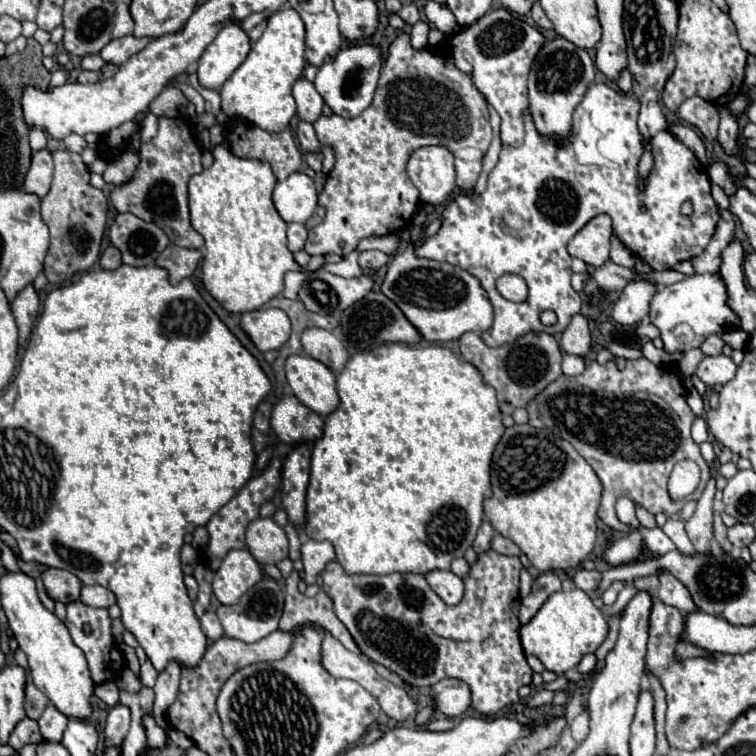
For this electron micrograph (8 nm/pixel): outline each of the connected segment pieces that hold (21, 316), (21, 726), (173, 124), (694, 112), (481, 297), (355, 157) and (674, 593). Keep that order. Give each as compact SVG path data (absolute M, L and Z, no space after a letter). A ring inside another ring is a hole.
M30 283L12 301L12 313L14 313L18 329L20 329L20 345L22 347L28 341L28 335L30 335L30 331L34 327L38 311L40 311L40 299L38 299L38 293L36 293L34 285Z
M24 717L24 719L16 725L16 729L12 731L8 745L18 751L18 749L22 749L22 747L28 745L28 743L40 743L40 741L42 741L42 735L40 735L40 731L38 731L38 723L36 723L34 719Z
M158 117L158 133L152 141L140 145L140 167L134 179L112 191L110 201L120 213L134 213L144 221L154 221L170 241L178 247L202 249L204 237L190 225L188 215L188 181L192 175L202 171L200 147L190 129L182 119Z
M690 97L680 105L678 115L690 125L698 127L706 139L716 139L720 117L710 101L704 101L702 97Z
M406 247L402 253L392 257L380 291L402 309L422 339L430 343L456 341L468 331L482 333L492 325L494 319L488 295L476 277L450 263L420 259L414 255L412 247Z
M402 33L400 37L396 37L396 41L390 45L388 59L380 71L380 81L378 81L378 89L376 89L372 105L354 119L344 119L338 115L330 115L330 117L320 115L314 121L314 131L322 145L332 145L336 153L336 165L324 183L324 191L318 195L318 205L326 209L326 217L320 225L310 229L304 249L308 255L334 253L340 257L346 257L348 253L352 253L358 241L364 237L390 235L412 223L412 215L416 207L420 205L420 197L416 187L408 181L406 161L416 147L444 145L456 157L458 187L472 191L482 171L482 159L480 159L482 155L464 157L460 153L464 149L476 149L480 153L486 153L492 141L486 99L474 87L472 79L454 67L446 47L442 47L440 51L434 51L434 49L414 51L410 45L408 33Z
M662 573L660 575L660 591L658 591L658 599L666 605L672 605L676 609L680 609L682 613L690 613L690 611L698 611L696 603L692 601L692 595L688 591L688 587L678 581L674 575L670 573Z

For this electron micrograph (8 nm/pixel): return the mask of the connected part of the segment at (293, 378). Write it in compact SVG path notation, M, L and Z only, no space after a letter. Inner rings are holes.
M290 355L286 359L286 379L294 395L320 417L330 415L340 403L334 373L308 355Z

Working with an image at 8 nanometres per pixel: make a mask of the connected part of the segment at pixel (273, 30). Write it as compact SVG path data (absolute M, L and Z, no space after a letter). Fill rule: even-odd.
M282 9L268 19L268 27L252 45L246 61L222 85L222 111L228 117L246 119L268 133L284 131L296 115L292 85L302 77L304 65L304 23L294 9Z

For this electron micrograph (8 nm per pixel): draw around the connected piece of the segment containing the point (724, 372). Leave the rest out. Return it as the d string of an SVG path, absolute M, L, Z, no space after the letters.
M726 355L704 357L696 367L696 375L706 387L722 387L736 375L736 365Z

